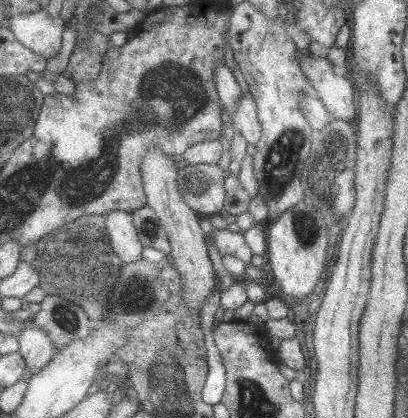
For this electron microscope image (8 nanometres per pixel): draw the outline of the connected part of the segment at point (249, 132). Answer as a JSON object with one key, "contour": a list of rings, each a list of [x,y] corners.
{"contour":[[[243,93],[243,97],[238,102],[238,109],[232,115],[235,132],[244,137],[248,144],[256,146],[262,136],[262,126],[257,116],[257,105],[253,96]]]}

